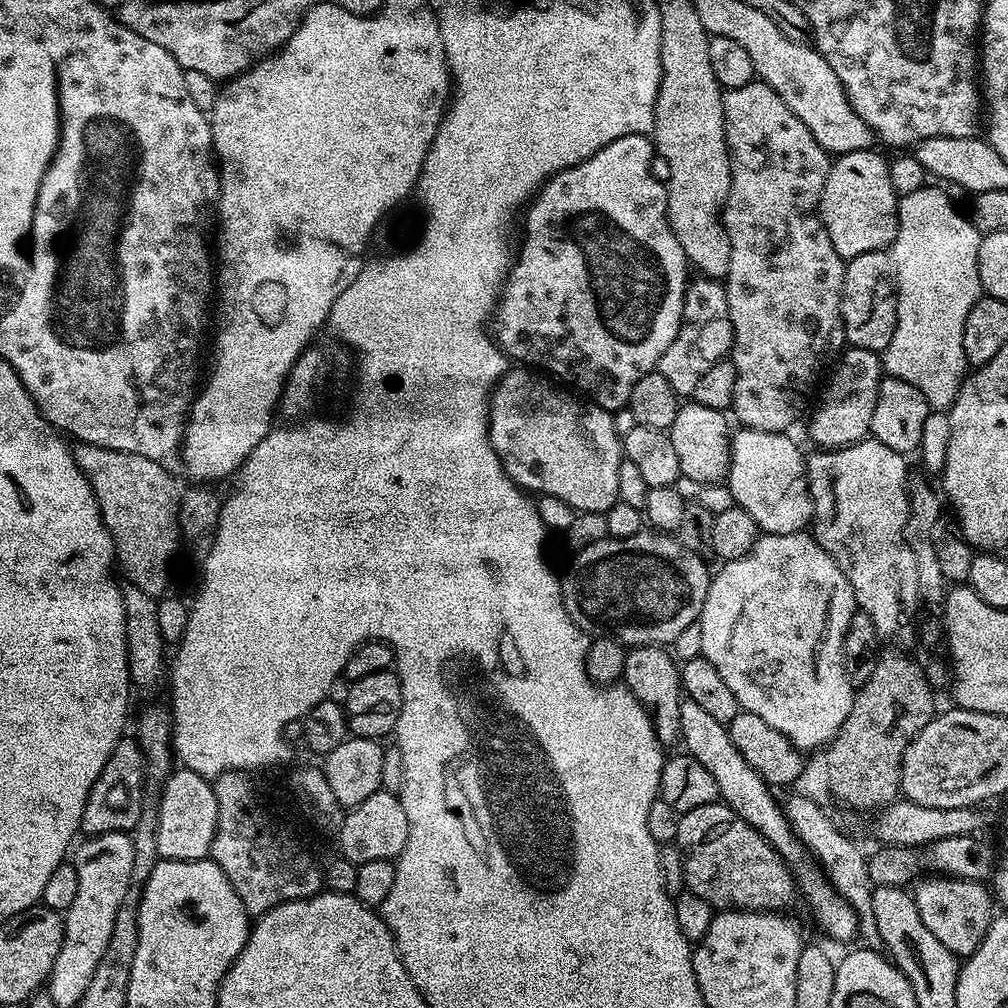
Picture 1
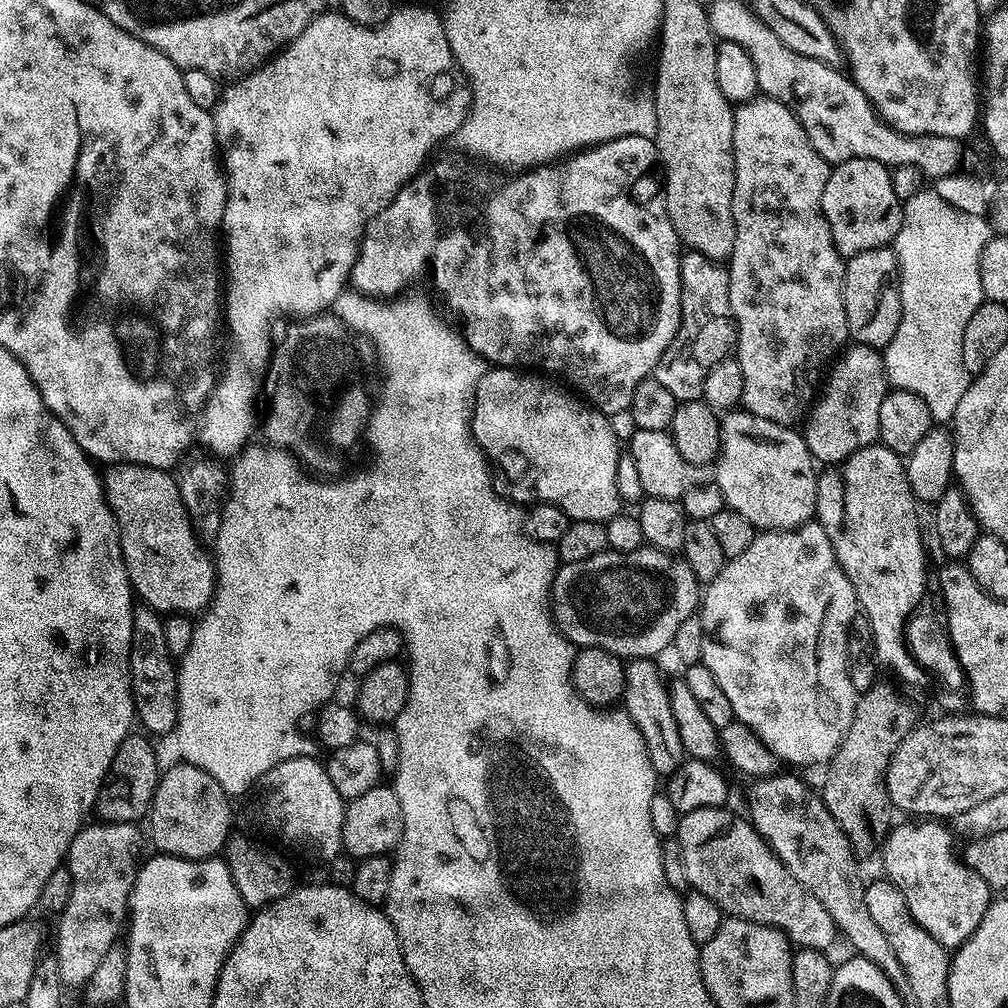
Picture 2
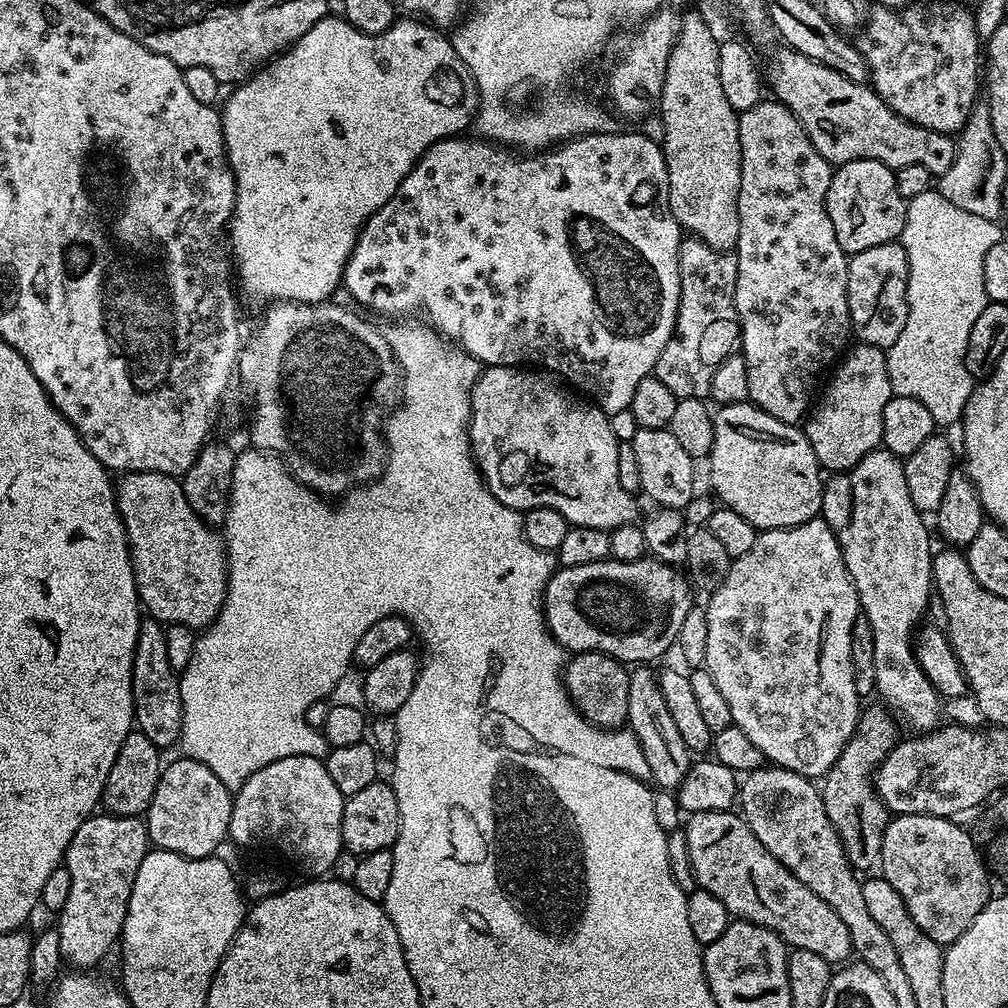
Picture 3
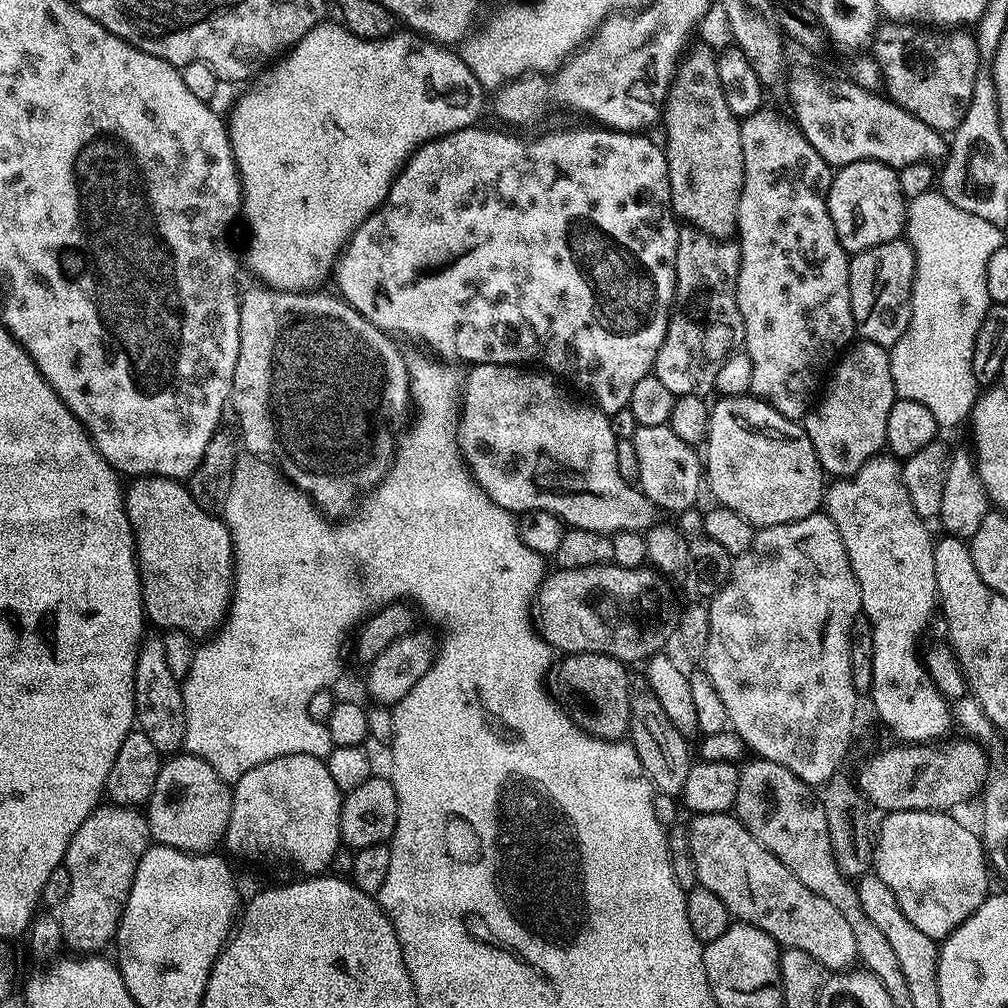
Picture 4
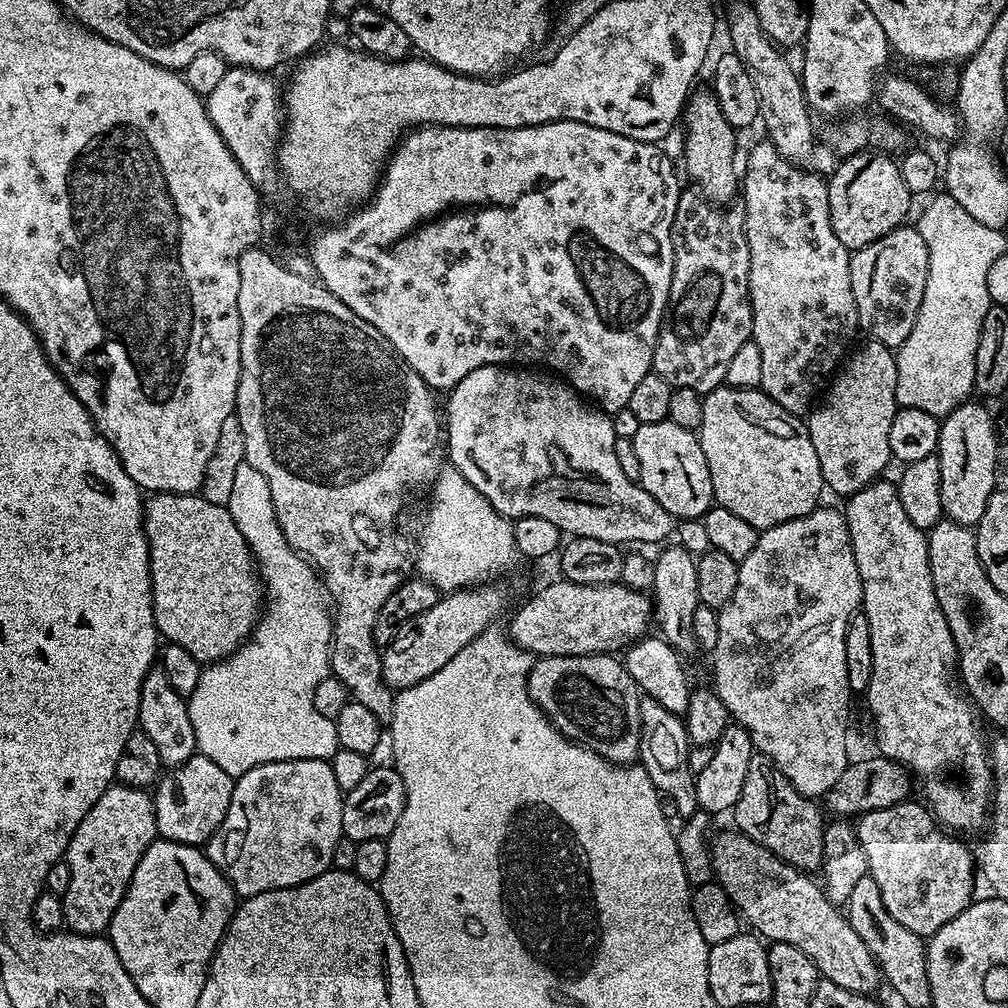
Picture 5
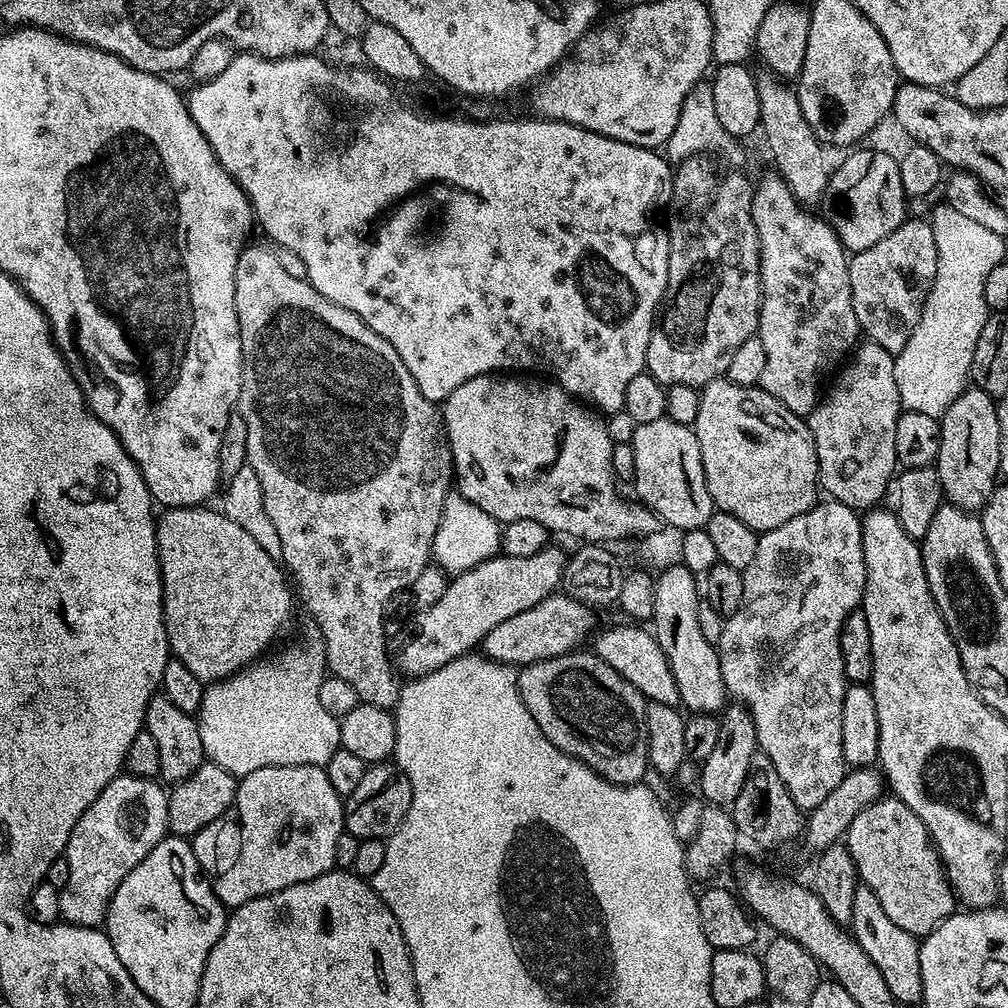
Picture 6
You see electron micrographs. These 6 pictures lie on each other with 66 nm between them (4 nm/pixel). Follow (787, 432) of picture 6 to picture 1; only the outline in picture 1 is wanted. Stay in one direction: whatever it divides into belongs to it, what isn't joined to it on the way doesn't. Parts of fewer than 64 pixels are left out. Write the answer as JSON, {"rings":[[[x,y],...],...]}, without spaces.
{"rings":[[[743,426],[737,429],[730,436],[731,464],[726,477],[735,507],[746,510],[761,533],[769,536],[805,531],[814,520],[805,453],[800,453],[791,435]]]}

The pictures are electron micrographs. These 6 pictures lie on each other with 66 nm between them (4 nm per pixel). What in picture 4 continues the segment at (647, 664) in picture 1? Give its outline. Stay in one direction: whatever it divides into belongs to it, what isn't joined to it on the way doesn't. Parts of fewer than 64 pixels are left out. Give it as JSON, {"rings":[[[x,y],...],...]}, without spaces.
{"rings":[[[647,690],[633,691],[630,698],[630,726],[628,736],[636,756],[642,762],[644,774],[652,781],[657,793],[665,792],[668,796],[679,797],[686,786],[686,774],[690,767],[688,760],[689,741],[677,730],[674,722],[666,718],[666,710],[662,710],[658,698]]]}

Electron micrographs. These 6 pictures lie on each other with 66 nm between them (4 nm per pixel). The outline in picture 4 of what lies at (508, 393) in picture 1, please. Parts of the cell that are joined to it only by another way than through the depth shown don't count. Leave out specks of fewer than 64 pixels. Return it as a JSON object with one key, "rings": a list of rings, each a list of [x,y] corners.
{"rings":[[[474,364],[467,369],[468,377],[462,380],[462,399],[458,404],[458,423],[456,425],[456,440],[460,443],[460,454],[465,464],[472,472],[472,477],[482,486],[482,490],[498,506],[513,514],[529,512],[530,510],[546,510],[554,514],[559,520],[564,521],[569,529],[581,528],[582,530],[596,531],[598,533],[612,535],[614,532],[638,532],[643,533],[657,523],[658,510],[648,497],[640,491],[631,481],[622,478],[618,472],[617,462],[617,438],[613,432],[611,417],[601,408],[585,402],[583,399],[575,400],[567,396],[558,383],[557,377],[551,374],[541,374],[528,366],[514,364]]]}

